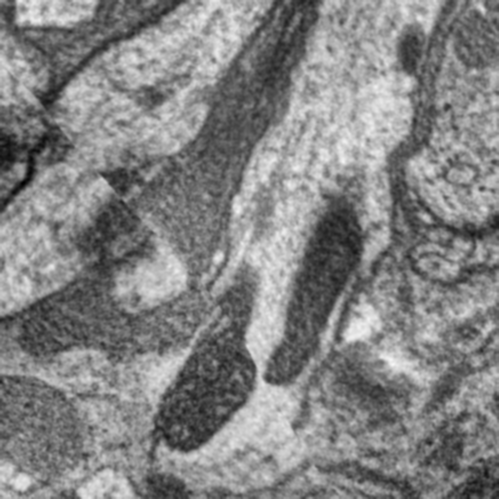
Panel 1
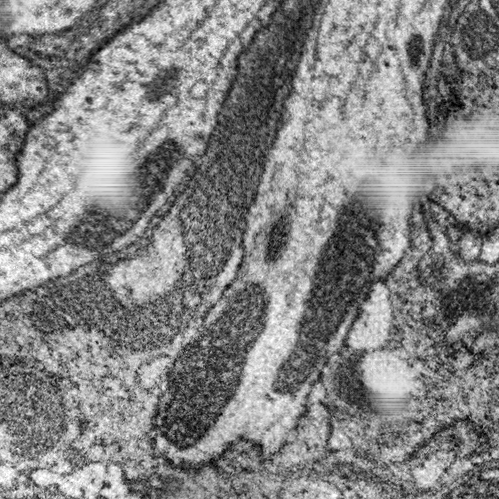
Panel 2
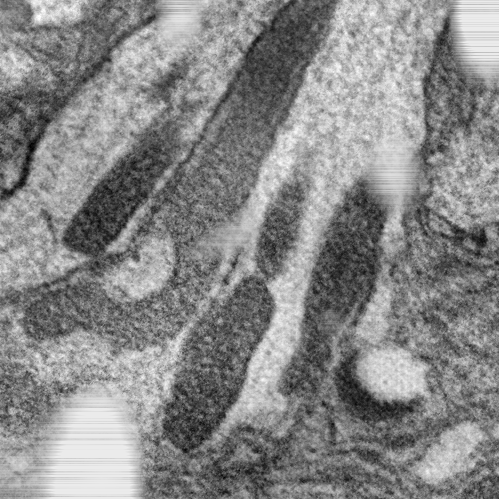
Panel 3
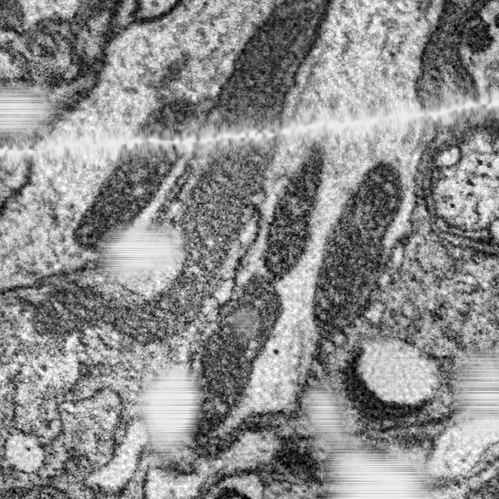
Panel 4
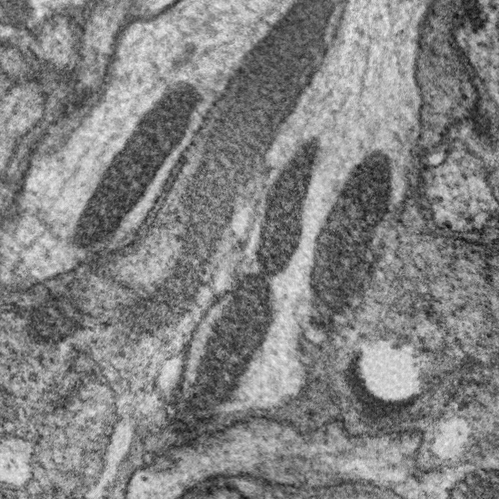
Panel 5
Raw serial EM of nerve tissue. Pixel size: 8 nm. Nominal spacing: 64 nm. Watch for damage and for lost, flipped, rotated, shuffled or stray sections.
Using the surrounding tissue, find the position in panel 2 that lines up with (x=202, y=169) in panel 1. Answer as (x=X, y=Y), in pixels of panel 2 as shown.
(x=221, y=173)

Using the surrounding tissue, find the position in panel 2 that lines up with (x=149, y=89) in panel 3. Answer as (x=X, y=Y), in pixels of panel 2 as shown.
(x=151, y=84)

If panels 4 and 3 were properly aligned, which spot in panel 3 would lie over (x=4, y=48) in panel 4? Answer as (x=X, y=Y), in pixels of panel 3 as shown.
(x=11, y=47)

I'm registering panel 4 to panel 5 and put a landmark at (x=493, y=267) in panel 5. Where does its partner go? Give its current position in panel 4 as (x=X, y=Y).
(x=498, y=269)

